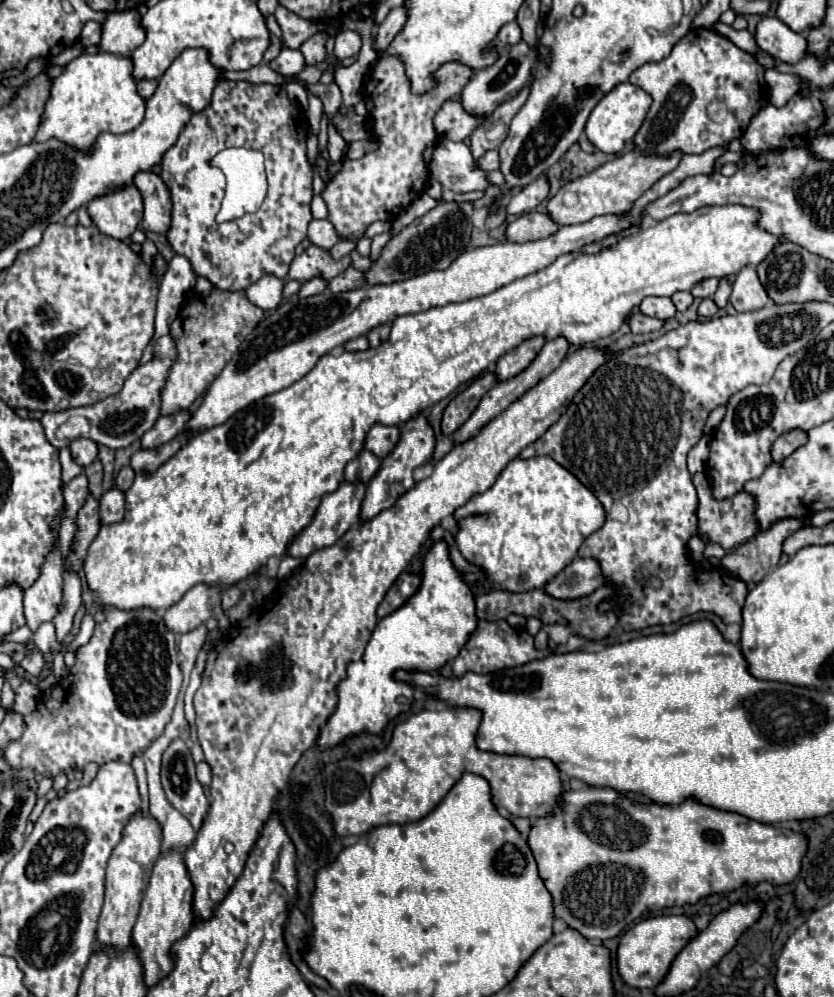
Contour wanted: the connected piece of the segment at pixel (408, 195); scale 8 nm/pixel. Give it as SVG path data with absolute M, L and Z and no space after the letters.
M383 55L371 69L367 81L365 81L365 97L371 99L375 103L375 109L371 113L373 119L373 137L381 141L377 151L367 153L365 157L361 157L359 161L345 161L341 171L327 183L325 191L323 191L323 199L329 207L329 221L335 225L337 233L341 235L341 239L361 239L361 233L365 231L367 225L375 223L375 221L393 221L405 207L409 207L417 197L421 197L427 189L427 165L423 161L423 149L427 145L433 145L437 141L435 129L433 129L433 117L439 111L439 107L447 101L447 99L455 99L459 101L463 87L469 83L473 71L467 65L461 63L445 63L441 65L441 69L437 71L437 87L431 93L423 93L423 95L413 95L409 89L409 79L405 75L405 67L397 57L389 57Z

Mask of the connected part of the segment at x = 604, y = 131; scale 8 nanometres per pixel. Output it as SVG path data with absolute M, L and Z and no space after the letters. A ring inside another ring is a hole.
M621 83L615 89L611 89L591 111L587 125L585 125L585 133L589 137L589 141L603 153L619 153L625 143L629 139L635 137L635 133L639 131L647 111L651 107L651 97L637 85L631 83Z

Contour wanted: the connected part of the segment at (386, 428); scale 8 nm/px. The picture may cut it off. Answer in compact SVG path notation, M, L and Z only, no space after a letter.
M373 425L369 435L367 435L367 441L365 441L365 449L369 449L373 455L377 455L379 459L387 457L397 441L399 441L401 433L399 433L399 427L393 427L393 425Z

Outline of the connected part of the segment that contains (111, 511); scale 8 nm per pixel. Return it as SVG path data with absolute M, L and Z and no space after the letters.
M111 489L101 499L101 523L111 525L121 521L125 513L125 495L119 489Z

